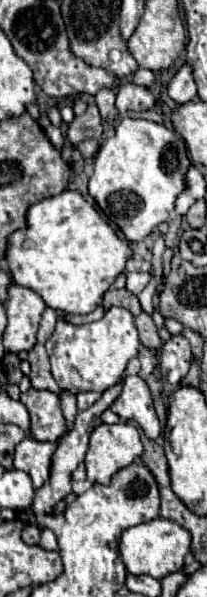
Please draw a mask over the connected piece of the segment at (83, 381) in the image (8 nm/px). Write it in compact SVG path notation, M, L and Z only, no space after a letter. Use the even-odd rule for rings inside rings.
M109 308L105 316L89 324L71 324L63 318L57 320L55 332L45 342L51 358L51 374L63 390L71 394L95 390L105 392L117 384L131 358L137 356L141 342L135 328L135 318L125 308Z

